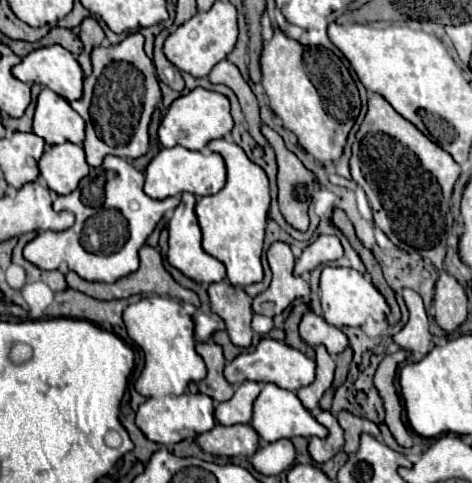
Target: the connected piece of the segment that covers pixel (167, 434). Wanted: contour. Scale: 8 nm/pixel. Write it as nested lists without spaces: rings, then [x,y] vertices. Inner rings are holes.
[[[201,393],[197,395],[171,395],[171,397],[151,397],[147,399],[139,409],[137,409],[137,427],[145,433],[147,439],[169,445],[169,443],[179,443],[187,437],[197,437],[209,429],[215,427],[215,417],[213,417],[213,399],[205,397]]]

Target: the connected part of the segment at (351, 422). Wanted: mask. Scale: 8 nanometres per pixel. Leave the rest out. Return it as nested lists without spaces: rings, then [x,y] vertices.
[[[341,411],[337,415],[337,419],[339,419],[339,425],[345,431],[345,447],[343,449],[345,449],[347,455],[357,453],[357,449],[359,449],[359,435],[361,433],[369,433],[369,435],[377,435],[379,433],[379,427],[373,421],[363,419],[363,417],[355,417],[349,411]]]

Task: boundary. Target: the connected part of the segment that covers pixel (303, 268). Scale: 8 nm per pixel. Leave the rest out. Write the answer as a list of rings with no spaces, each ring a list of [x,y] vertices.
[[[319,235],[305,251],[303,255],[297,259],[295,263],[295,273],[303,275],[307,271],[313,271],[315,267],[319,267],[321,263],[329,263],[343,257],[343,247],[339,243],[337,237],[333,235]]]

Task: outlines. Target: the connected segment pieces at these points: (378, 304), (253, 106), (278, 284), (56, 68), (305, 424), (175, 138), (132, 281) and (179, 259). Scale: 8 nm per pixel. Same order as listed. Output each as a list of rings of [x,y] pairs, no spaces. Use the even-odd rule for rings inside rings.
[[[325,267],[321,271],[321,305],[323,317],[333,327],[361,327],[367,319],[383,321],[389,313],[389,305],[375,285],[359,271],[347,267]]]
[[[225,59],[225,61],[217,63],[215,69],[209,73],[209,81],[215,83],[215,85],[221,83],[221,85],[227,85],[229,89],[233,89],[233,93],[237,95],[237,99],[239,99],[239,103],[241,103],[241,109],[243,109],[243,113],[245,113],[245,119],[247,119],[247,123],[249,123],[249,133],[251,133],[251,137],[253,137],[259,145],[265,145],[267,141],[265,141],[265,137],[263,137],[263,133],[261,133],[261,125],[263,125],[263,123],[261,123],[261,119],[259,119],[257,99],[255,99],[251,87],[247,85],[247,81],[241,77],[239,69]]]
[[[281,241],[273,243],[267,251],[267,261],[269,261],[269,267],[273,273],[273,281],[263,293],[259,293],[253,299],[253,311],[273,317],[273,315],[285,311],[293,299],[307,297],[311,293],[311,287],[305,279],[293,275],[295,257],[287,243],[281,243]],[[265,301],[273,303],[273,307],[265,309],[263,307]]]
[[[61,45],[35,49],[13,67],[13,75],[23,83],[45,85],[67,101],[77,101],[83,93],[83,71]]]
[[[267,383],[263,385],[255,407],[253,407],[253,419],[251,419],[253,429],[259,433],[259,437],[265,443],[273,443],[279,439],[291,439],[291,437],[327,437],[327,429],[315,421],[315,417],[303,407],[299,397],[295,393],[289,393],[285,389],[277,389],[277,385]]]
[[[197,87],[187,95],[179,97],[177,101],[173,101],[173,105],[169,107],[167,115],[161,121],[159,141],[163,147],[183,145],[191,151],[201,151],[211,139],[225,137],[227,133],[231,133],[231,129],[233,129],[233,119],[229,113],[229,99],[221,93],[213,93]],[[181,133],[183,133],[183,139],[181,139]]]
[[[143,245],[141,251],[139,251],[139,255],[141,255],[141,265],[139,265],[139,269],[137,269],[135,273],[131,273],[129,277],[121,277],[121,281],[115,281],[115,283],[91,283],[91,281],[85,281],[85,279],[77,277],[77,273],[69,271],[69,273],[65,275],[65,277],[67,277],[67,285],[69,285],[71,289],[77,289],[77,291],[81,291],[81,293],[85,293],[85,295],[89,295],[89,297],[95,297],[95,299],[123,299],[123,297],[131,297],[131,295],[135,295],[135,293],[155,293],[155,295],[167,295],[167,297],[173,297],[173,299],[181,299],[181,301],[185,301],[185,303],[191,303],[191,305],[199,307],[199,297],[197,297],[193,291],[181,287],[181,285],[165,271],[163,259],[161,259],[161,255],[159,255],[157,249],[153,249],[153,247],[149,247],[149,245]]]
[[[185,193],[181,197],[179,207],[175,209],[171,221],[169,221],[169,251],[167,251],[169,263],[179,269],[185,277],[197,281],[197,283],[217,283],[225,279],[225,265],[217,261],[215,257],[207,255],[201,247],[201,229],[197,225],[195,215],[195,197],[191,193]]]

